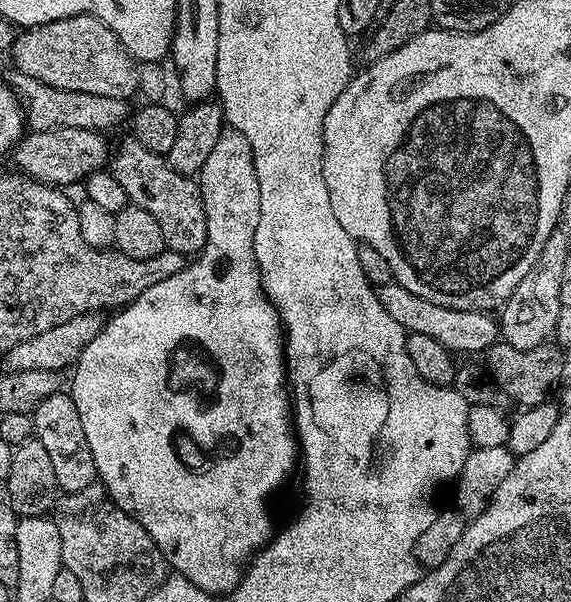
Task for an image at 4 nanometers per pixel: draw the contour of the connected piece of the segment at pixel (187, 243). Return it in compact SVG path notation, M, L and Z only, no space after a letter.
M136 141L123 143L119 148L114 148L113 158L109 163L111 174L121 181L121 186L125 188L128 200L134 206L146 209L157 221L161 229L161 234L165 236L165 248L169 251L181 253L184 257L194 257L202 251L205 241L207 240L207 222L205 221L205 205L201 201L199 184L190 175L177 173L168 165L166 158L157 153L150 152Z

